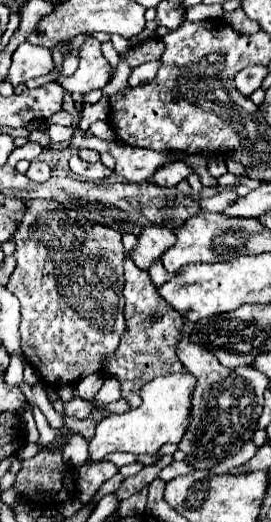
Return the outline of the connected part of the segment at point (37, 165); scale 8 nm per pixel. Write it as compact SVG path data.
M35 159L35 161L31 161L31 165L29 165L25 177L31 179L31 181L37 181L37 183L43 183L43 181L47 181L47 179L51 177L51 169L49 169L47 163Z

